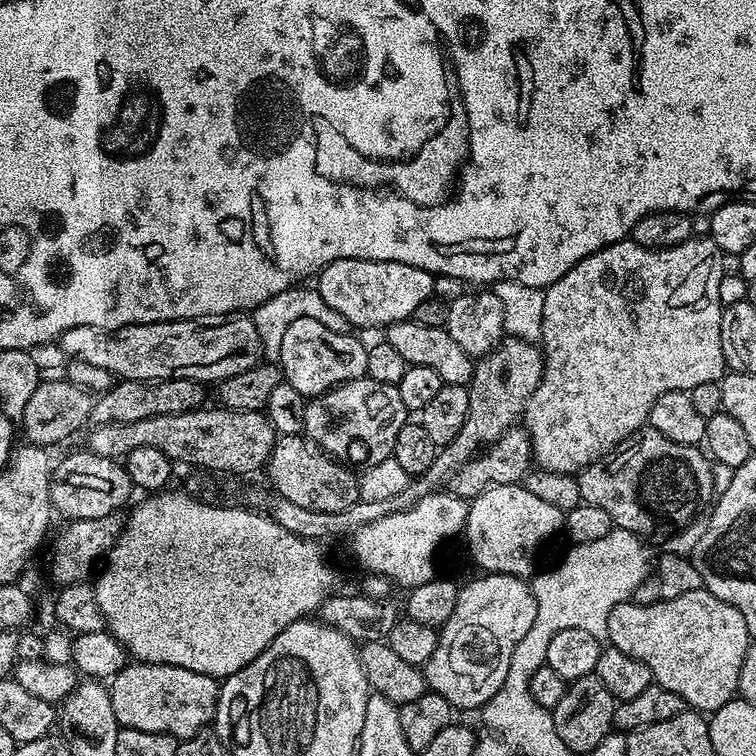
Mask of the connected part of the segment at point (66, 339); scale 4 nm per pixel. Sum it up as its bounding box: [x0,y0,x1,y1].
[58,314,265,382]

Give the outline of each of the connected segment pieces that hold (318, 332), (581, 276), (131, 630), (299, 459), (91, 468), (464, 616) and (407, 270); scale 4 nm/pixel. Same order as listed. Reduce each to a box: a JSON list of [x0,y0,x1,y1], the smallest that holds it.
[[278,318,369,398],[523,238,726,474],[95,491,337,678],[266,435,360,512],[52,450,134,520],[422,575,538,710],[318,260,436,329]]

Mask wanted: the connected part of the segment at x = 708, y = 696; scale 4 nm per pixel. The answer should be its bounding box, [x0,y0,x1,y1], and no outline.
[606,586,750,714]

